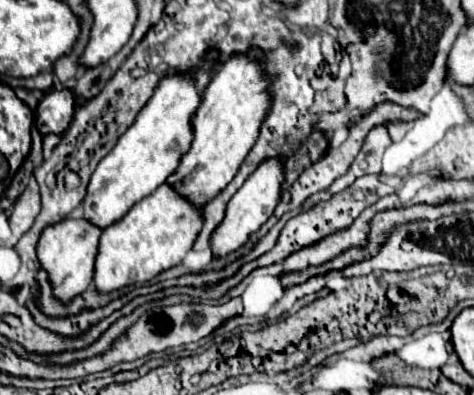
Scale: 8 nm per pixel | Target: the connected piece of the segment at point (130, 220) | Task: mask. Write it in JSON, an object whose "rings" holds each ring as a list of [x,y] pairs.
{"rings":[[[161,184],[153,196],[139,200],[125,214],[125,220],[117,220],[103,230],[95,262],[95,288],[111,292],[133,282],[147,282],[161,270],[177,266],[193,248],[197,232],[201,232],[201,208],[189,208],[169,184]]]}

